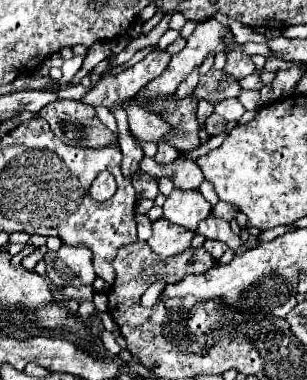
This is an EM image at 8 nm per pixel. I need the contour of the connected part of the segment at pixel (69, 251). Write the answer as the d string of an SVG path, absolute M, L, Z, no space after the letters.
M62 246L58 252L50 254L46 252L44 256L46 262L46 274L48 274L48 266L52 266L52 274L54 278L68 278L74 276L72 286L84 286L84 284L92 284L96 280L94 268L92 268L92 252L86 246Z

